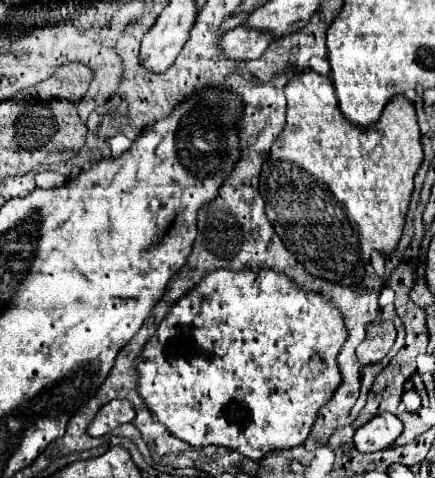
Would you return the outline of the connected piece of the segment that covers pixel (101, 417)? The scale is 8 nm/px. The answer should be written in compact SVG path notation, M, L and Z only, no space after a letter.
M113 400L97 412L97 416L89 424L87 432L89 432L89 436L99 438L99 436L109 434L111 430L115 430L121 424L133 422L133 418L135 418L135 408L129 400Z

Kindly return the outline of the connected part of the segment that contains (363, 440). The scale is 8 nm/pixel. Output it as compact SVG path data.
M383 412L369 420L365 426L361 426L355 432L353 442L359 452L377 452L389 448L401 436L401 432L403 422L395 414Z

